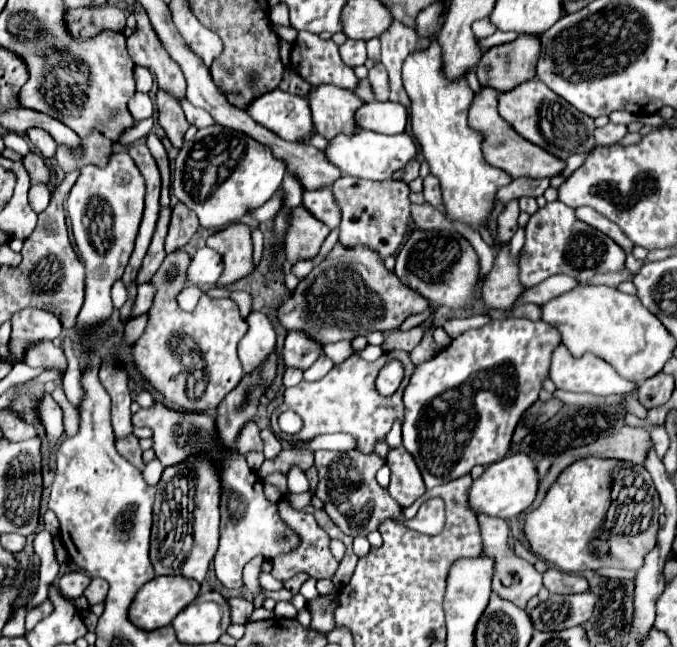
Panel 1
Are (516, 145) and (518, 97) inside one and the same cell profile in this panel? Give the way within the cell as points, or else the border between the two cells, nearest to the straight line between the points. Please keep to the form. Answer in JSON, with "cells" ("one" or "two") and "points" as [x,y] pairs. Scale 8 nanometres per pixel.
{"cells":"two","points":[[500,93],[498,97],[498,111],[503,120],[508,122],[529,142],[544,148],[553,156],[565,161]]}

